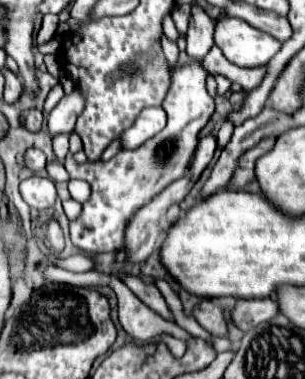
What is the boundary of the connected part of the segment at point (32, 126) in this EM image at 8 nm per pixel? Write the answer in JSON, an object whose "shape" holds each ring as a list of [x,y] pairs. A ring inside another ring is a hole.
{"shape":[[[29,109],[29,111],[27,111],[27,115],[25,115],[25,127],[27,127],[31,133],[41,131],[43,123],[45,123],[43,111],[39,111],[39,109]]]}

